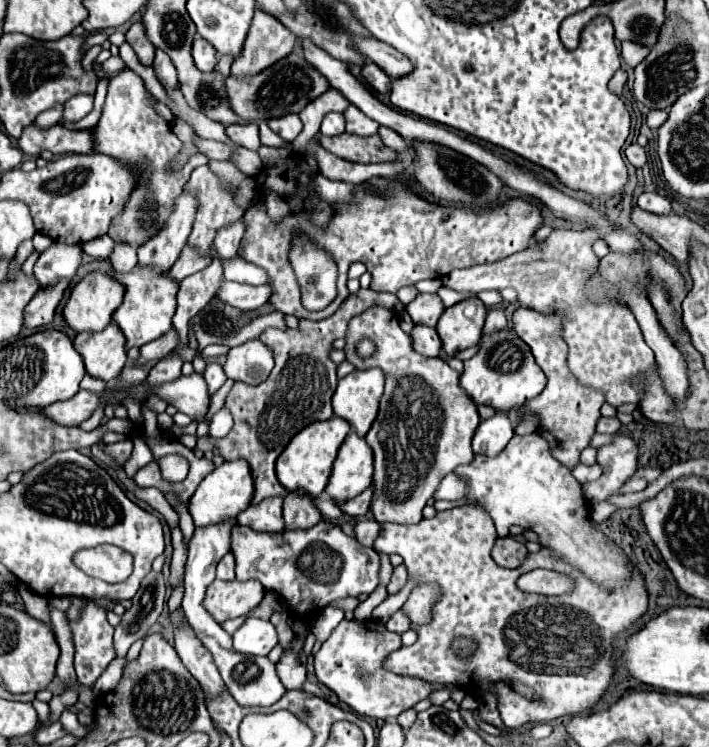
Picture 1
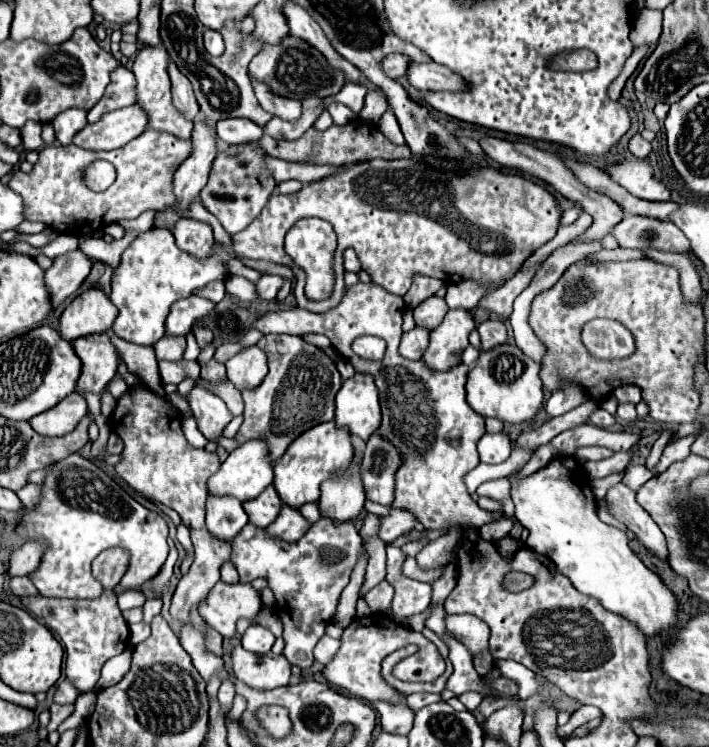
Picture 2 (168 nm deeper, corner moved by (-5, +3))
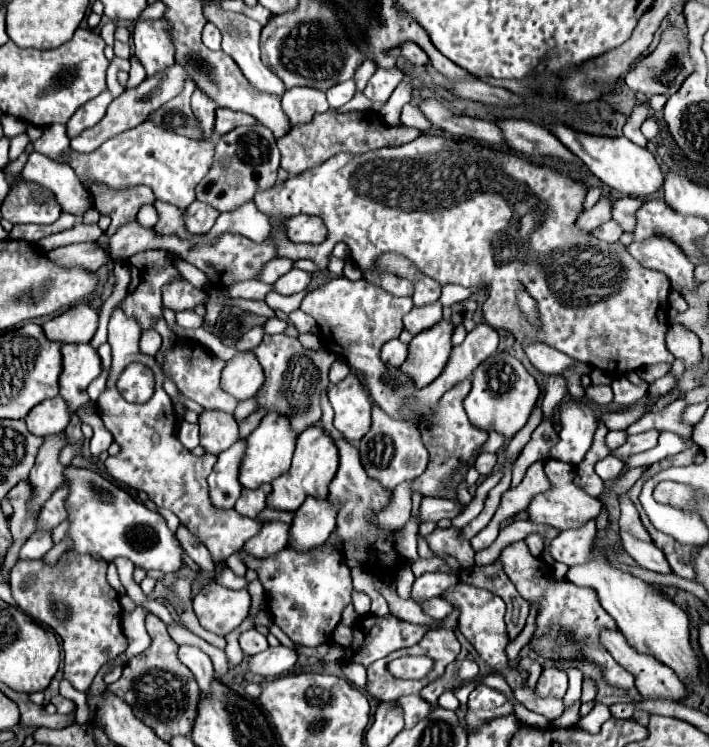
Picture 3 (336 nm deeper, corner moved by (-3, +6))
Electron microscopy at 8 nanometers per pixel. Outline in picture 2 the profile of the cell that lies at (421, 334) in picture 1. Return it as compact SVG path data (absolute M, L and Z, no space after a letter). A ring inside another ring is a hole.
M415 326L411 332L403 334L399 352L409 360L421 360L427 346L429 346L429 330Z

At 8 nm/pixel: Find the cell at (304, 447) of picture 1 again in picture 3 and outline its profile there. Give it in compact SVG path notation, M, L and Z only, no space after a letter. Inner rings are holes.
M315 425L307 427L307 431L303 431L297 437L297 447L293 453L291 469L271 483L273 491L267 495L267 507L279 509L279 511L297 511L297 507L301 507L301 503L307 497L325 499L329 493L327 487L335 471L337 471L337 447L329 443L329 435L325 435L325 431L317 431Z

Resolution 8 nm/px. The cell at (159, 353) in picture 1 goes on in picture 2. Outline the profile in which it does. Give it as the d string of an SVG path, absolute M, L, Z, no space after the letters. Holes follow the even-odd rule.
M195 296L175 302L175 306L171 306L171 312L167 316L165 336L187 336L193 328L193 322L209 314L213 308L215 308L213 302Z

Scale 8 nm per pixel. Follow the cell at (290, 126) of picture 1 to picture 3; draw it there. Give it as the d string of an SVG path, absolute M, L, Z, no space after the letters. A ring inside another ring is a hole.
M203 5L203 15L209 23L213 23L221 35L223 35L223 51L239 65L239 69L243 71L243 75L247 77L247 81L257 87L259 91L265 91L265 93L273 93L273 95L283 95L285 93L285 87L281 83L281 79L269 71L261 59L259 59L259 33L261 33L261 25L249 17L245 17L243 13L233 13L233 11L225 11L217 5Z

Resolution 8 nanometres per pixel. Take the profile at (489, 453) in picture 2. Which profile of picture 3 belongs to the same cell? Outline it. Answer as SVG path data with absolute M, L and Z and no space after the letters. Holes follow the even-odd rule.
M481 453L473 467L479 471L481 477L487 477L491 473L493 465L495 465L495 453Z

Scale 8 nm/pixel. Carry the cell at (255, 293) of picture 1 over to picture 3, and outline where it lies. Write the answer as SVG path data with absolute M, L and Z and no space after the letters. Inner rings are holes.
M291 269L287 275L283 275L275 283L275 291L281 293L281 295L293 295L293 293L299 293L299 291L307 289L311 279L313 279L313 273L303 271L303 269Z

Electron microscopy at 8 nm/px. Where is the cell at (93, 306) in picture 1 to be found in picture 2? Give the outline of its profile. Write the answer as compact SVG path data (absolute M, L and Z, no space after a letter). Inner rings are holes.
M89 288L79 294L61 314L59 334L73 342L75 338L107 332L117 318L117 306L99 288Z

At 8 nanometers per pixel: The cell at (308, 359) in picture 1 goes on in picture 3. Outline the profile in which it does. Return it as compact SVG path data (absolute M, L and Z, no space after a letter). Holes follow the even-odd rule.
M265 335L253 353L265 371L265 383L257 395L259 407L287 415L297 433L315 425L317 419L321 419L319 395L331 385L327 373L335 355L329 351L309 351L299 343L299 339L291 339L287 335Z

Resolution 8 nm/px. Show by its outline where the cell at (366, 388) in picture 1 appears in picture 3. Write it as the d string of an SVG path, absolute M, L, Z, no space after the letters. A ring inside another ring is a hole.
M351 373L343 381L331 387L329 401L333 405L335 429L351 443L357 443L371 423L371 401L369 393L357 383L357 377Z

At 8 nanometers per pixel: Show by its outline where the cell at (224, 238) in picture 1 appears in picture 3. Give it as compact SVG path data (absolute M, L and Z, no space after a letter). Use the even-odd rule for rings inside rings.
M255 123L251 127L237 127L221 135L209 177L197 185L197 199L217 207L219 211L233 211L233 207L239 207L241 203L253 199L255 191L273 187L277 181L277 169L279 149L275 145L273 133L261 123Z

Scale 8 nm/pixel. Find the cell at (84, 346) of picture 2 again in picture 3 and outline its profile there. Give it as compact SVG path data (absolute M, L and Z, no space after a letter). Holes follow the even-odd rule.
M61 345L63 371L59 375L59 395L71 413L89 401L87 385L101 373L101 359L91 345Z

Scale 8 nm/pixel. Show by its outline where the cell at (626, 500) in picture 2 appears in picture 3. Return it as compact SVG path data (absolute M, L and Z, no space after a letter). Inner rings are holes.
M621 531L621 539L623 539L623 549L643 567L655 573L673 573L665 555L661 555L661 551L657 547L653 547L653 543L643 543L637 541L633 535L629 535L627 531Z

